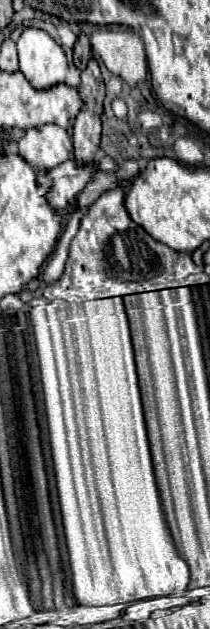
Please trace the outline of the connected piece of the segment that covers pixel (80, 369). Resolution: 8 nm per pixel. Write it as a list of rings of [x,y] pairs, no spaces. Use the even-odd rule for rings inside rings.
[[[123,298],[90,300],[76,306],[68,302],[46,302],[30,310],[30,324],[36,342],[36,354],[38,358],[42,358],[38,362],[38,368],[76,600],[82,606],[129,606],[136,600],[182,594],[190,582],[190,572],[186,568],[186,562],[178,556],[174,548],[174,538],[166,522],[166,512],[150,458],[151,450],[146,436],[138,376],[134,366],[134,350],[130,342]]]

